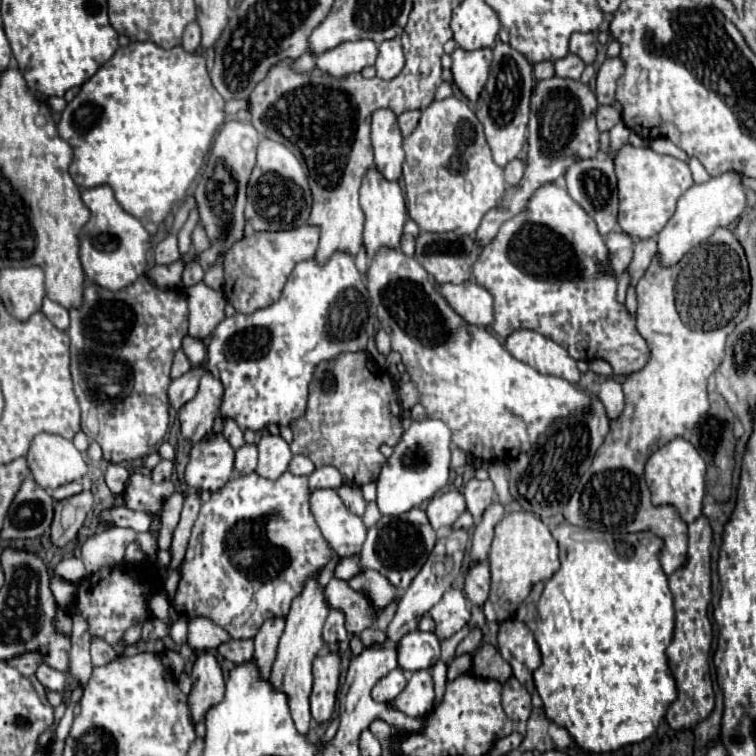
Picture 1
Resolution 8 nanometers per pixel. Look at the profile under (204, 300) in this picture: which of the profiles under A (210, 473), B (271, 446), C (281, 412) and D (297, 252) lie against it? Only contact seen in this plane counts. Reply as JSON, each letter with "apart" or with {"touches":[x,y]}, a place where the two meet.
{"A":"apart","B":"apart","C":{"touches":[216,327]},"D":{"touches":[224,295]}}

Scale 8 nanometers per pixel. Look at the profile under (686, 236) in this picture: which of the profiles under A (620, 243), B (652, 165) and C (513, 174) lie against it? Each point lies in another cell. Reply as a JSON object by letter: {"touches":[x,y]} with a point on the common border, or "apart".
{"A":"apart","B":{"touches":[674,209]},"C":"apart"}

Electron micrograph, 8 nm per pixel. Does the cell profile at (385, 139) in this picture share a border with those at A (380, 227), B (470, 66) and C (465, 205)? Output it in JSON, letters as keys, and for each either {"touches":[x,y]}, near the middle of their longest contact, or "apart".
{"A":{"touches":[384,175]},"B":"apart","C":{"touches":[403,160]}}

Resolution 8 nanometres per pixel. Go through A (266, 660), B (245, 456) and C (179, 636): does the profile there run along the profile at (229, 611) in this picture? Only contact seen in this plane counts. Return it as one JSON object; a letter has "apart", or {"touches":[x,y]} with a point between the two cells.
{"A":{"touches":[265,620]},"B":{"touches":[245,474]},"C":{"touches":[182,618]}}

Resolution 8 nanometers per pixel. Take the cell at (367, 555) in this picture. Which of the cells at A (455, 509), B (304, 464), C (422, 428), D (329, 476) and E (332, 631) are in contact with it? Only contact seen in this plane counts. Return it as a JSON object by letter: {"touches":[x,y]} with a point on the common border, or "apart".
{"A":{"touches":[428,520]},"B":"apart","C":{"touches":[403,512]},"D":"apart","E":"apart"}

